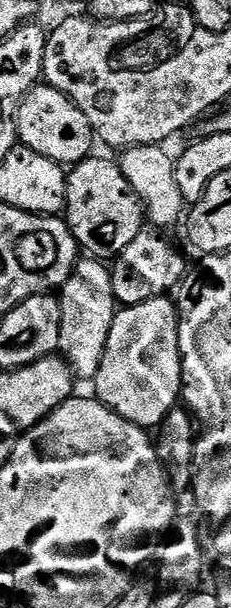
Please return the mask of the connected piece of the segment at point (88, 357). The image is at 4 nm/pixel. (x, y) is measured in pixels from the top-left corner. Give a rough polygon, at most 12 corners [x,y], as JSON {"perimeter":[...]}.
{"perimeter":[[78,259],[59,289],[60,355],[92,381],[119,311],[110,265]]}

